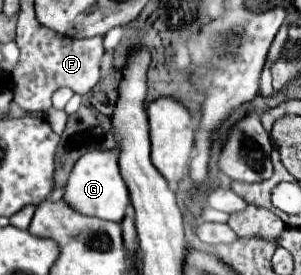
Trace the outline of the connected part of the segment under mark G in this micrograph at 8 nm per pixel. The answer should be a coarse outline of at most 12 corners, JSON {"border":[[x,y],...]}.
{"border":[[118,150],[86,152],[62,198],[72,210],[120,222],[130,204]]}

